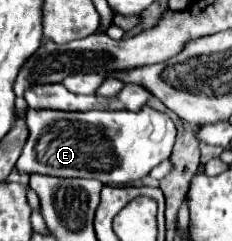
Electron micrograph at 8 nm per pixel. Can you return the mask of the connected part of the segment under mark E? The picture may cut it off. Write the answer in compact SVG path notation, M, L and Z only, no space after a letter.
M143 107L137 113L131 111L83 111L83 113L65 113L65 111L33 111L25 115L29 137L23 145L23 153L17 161L17 171L31 175L51 175L51 177L87 177L97 179L103 185L127 185L135 179L145 177L153 167L165 161L172 153L177 130L173 121L151 107Z

